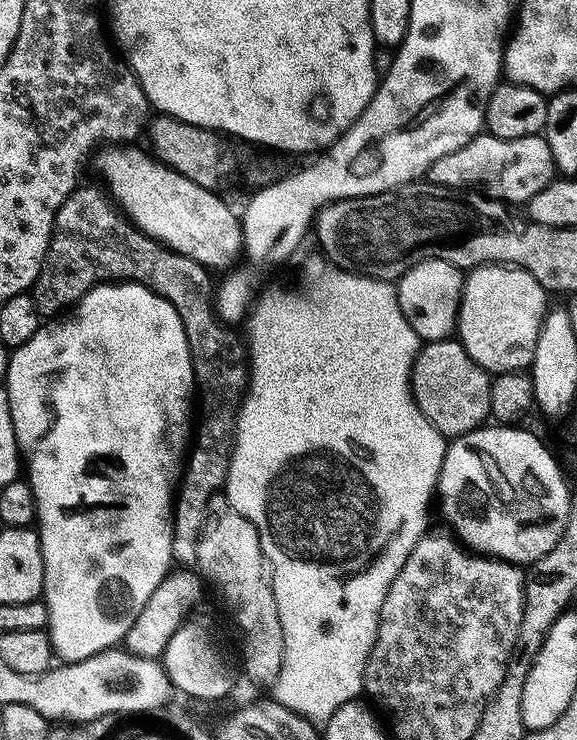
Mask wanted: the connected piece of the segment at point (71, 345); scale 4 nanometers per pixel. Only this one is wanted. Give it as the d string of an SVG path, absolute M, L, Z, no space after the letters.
M109 282L94 288L80 299L71 314L55 322L45 323L38 334L34 334L34 338L26 342L26 346L11 353L6 391L10 414L14 418L14 430L26 461L26 479L31 484L36 499L36 518L46 570L42 597L43 604L48 608L46 631L52 640L53 653L59 659L61 656L64 664L77 664L123 645L134 622L138 622L138 614L146 610L146 602L154 598L154 590L162 586L162 582L174 568L172 513L178 495L177 488L186 468L190 437L194 432L194 397L197 395L192 351L186 338L186 330L182 326L182 318L171 302L141 284Z

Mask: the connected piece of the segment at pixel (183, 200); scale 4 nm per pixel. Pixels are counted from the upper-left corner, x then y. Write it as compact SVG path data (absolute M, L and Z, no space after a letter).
M104 146L95 153L94 164L104 175L103 187L112 197L117 208L150 238L165 244L171 252L189 256L204 268L232 270L237 267L236 259L244 252L244 229L239 215L232 213L232 208L213 189L198 186L181 172L161 164L155 155L143 152L140 146Z

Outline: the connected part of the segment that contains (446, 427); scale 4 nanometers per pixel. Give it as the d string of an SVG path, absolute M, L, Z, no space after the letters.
M459 339L443 340L421 347L412 371L412 393L416 405L426 418L449 441L457 440L471 432L477 432L489 423L492 407L490 390L493 377L466 354Z

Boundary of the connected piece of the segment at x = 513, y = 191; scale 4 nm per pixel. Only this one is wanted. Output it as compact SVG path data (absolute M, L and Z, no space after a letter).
M480 134L472 139L476 140L470 141L465 148L457 147L446 158L434 162L427 179L447 188L483 190L493 200L503 200L513 206L527 205L557 179L554 154L543 135L521 140L499 140L491 134Z

